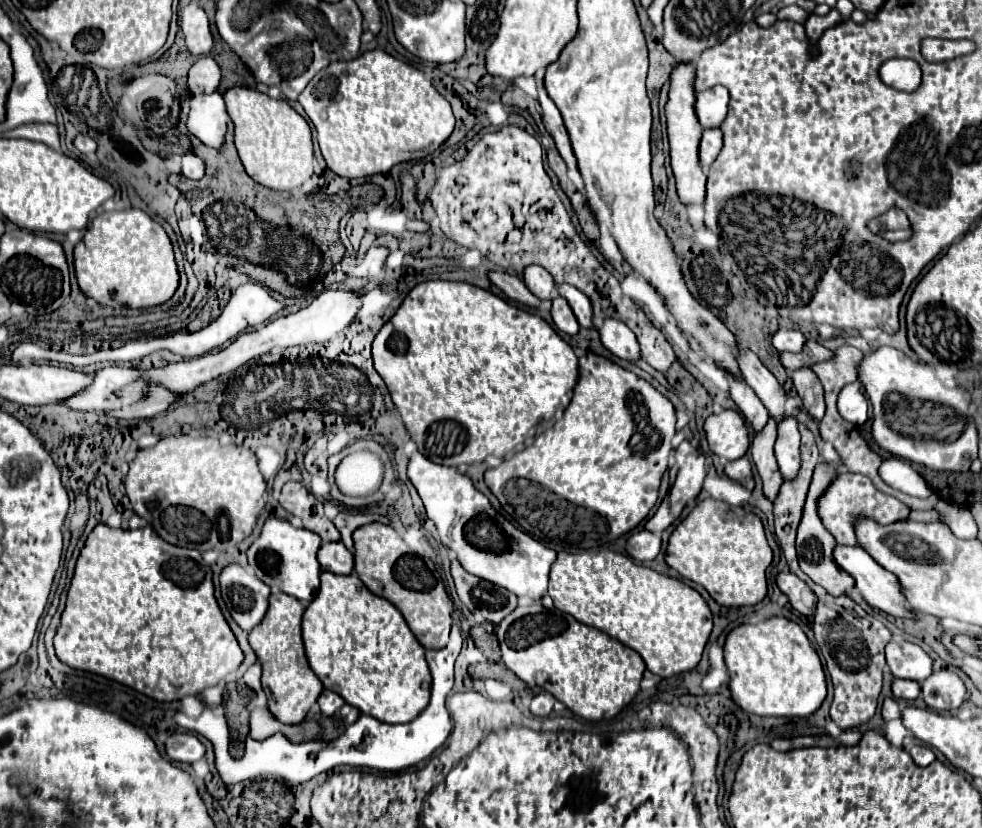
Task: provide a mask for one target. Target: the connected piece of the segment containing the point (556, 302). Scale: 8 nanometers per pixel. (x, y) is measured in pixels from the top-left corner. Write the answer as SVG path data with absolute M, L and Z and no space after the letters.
M555 297L553 299L553 307L551 307L551 315L553 315L553 321L555 325L567 333L567 335L575 335L579 331L579 323L569 307L569 303L563 299L563 297Z

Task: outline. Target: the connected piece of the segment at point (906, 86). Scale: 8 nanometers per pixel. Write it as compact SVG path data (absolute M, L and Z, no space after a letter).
M887 59L879 67L879 77L897 91L915 91L921 85L921 69L913 59Z

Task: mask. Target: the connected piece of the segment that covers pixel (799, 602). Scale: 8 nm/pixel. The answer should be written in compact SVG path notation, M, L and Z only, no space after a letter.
M777 573L779 589L789 597L789 603L803 615L811 615L817 605L815 593L793 573Z

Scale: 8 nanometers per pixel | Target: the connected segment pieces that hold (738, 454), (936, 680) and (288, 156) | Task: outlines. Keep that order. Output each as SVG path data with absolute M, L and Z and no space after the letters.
M723 411L707 417L705 435L709 449L725 461L741 459L749 449L749 431L745 419L737 411Z
M935 671L921 685L921 693L931 709L955 711L965 699L965 685L951 671Z
M231 87L223 93L223 99L235 125L235 147L251 179L275 191L291 191L313 175L311 129L285 99L271 99L247 87Z

